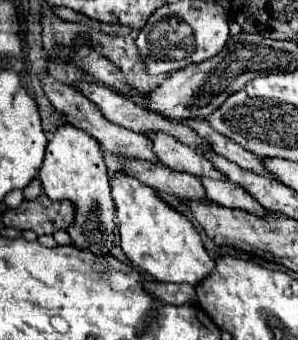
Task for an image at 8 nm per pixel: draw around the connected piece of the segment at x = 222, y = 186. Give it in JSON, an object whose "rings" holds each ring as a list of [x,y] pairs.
{"rings":[[[200,179],[206,191],[206,197],[210,197],[214,203],[222,203],[224,207],[242,207],[244,211],[254,211],[256,215],[264,215],[266,209],[260,203],[254,203],[252,195],[246,195],[242,187],[236,183],[230,183],[228,179]]]}

